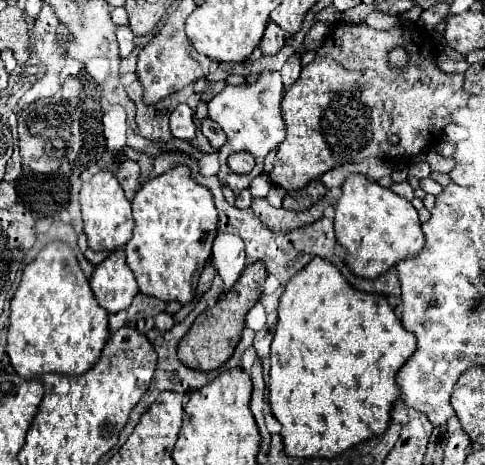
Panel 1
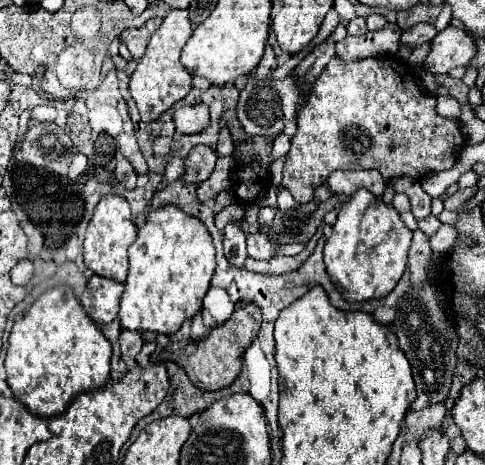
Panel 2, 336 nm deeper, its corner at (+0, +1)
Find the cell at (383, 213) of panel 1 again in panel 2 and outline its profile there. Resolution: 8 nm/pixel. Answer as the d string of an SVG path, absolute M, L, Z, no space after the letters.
M360 188L340 208L332 236L324 246L324 264L330 280L348 302L388 296L402 278L408 262L412 232L402 222L398 210L384 204L372 192Z

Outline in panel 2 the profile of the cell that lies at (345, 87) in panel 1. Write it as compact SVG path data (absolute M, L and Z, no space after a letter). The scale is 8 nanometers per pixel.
M334 56L320 72L308 100L298 110L298 128L292 136L292 148L286 156L282 184L290 190L298 204L306 204L314 196L314 188L322 186L336 170L374 168L386 182L402 176L420 180L432 172L448 170L466 146L466 138L458 118L444 118L436 112L436 96L422 92L414 80L404 80L406 66L392 58L364 58L344 62Z

